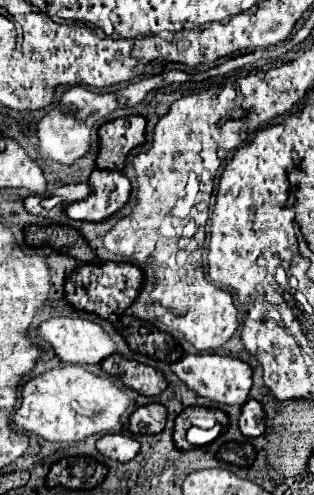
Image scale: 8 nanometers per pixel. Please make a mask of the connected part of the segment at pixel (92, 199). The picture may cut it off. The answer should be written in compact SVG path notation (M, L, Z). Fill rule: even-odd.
M94 169L88 177L88 185L92 187L92 193L64 209L70 219L102 221L122 209L130 195L130 181L120 171Z

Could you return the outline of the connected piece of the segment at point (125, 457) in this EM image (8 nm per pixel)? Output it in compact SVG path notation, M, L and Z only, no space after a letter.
M114 433L114 435L104 435L96 441L96 449L104 455L104 457L110 457L114 461L130 461L138 455L140 451L140 443L132 437L126 437L126 435L120 435L120 433Z

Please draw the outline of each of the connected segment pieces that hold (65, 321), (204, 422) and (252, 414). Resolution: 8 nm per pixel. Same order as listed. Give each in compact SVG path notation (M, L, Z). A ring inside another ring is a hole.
M52 317L36 329L38 337L64 361L64 363L78 363L78 365L98 365L102 359L116 351L114 341L106 335L106 331L84 317Z
M186 407L174 421L174 445L178 449L192 449L192 445L186 441L186 431L188 427L212 427L216 421L220 421L220 411L210 409L210 407Z
M248 399L242 405L238 427L240 427L240 433L246 437L258 437L264 433L264 413L256 399Z

